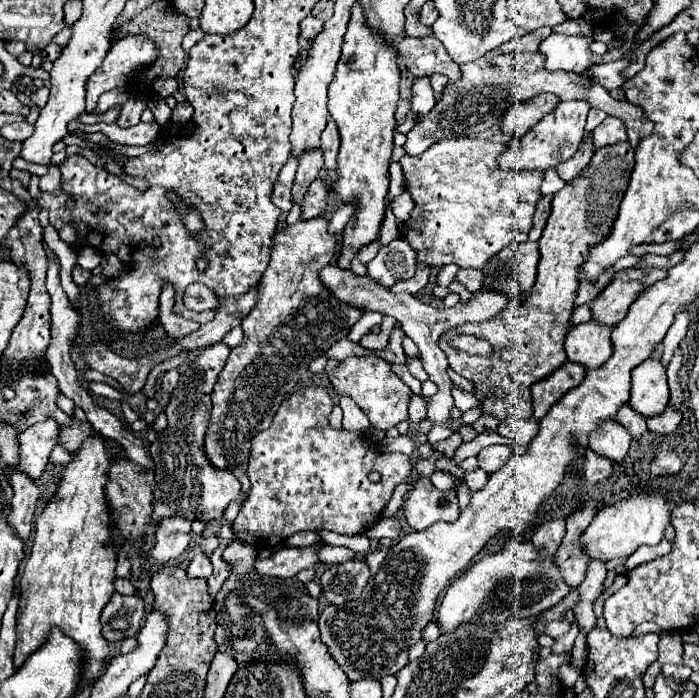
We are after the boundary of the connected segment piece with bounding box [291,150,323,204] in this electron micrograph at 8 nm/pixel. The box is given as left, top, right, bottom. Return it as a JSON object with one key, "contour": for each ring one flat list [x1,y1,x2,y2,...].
{"contour":[[313,150,313,152,305,152,299,158,299,170,291,188,291,200,293,202,303,202,303,196,309,188,309,184,319,176,319,170,323,168,323,154,321,150]]}

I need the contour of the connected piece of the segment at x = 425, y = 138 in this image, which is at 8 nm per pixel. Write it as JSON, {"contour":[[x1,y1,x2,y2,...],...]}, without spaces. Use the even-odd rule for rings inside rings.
{"contour":[[489,52,483,58,461,64,459,70,461,70,461,78,457,82,445,86,443,96,437,98,437,102,435,102,435,108,427,116,421,116,421,120,417,120,413,130,407,134,407,142,403,146,407,154,421,154,431,144,435,144,437,140,447,136,447,128,441,118,449,118,449,138,453,136,453,132,455,132,455,136,473,136,473,134,479,134,479,132,485,132,485,130,497,126,503,120,503,112,507,112,507,108,527,102,529,98,535,98,541,92,553,92,561,100,587,100,593,108,599,108,599,110,607,112,609,116,623,120,623,124,627,128,627,142,631,144,631,148,637,148,639,140,649,136,653,130,653,124,649,120,645,120,643,110,639,110,637,106,633,106,629,102,613,100,611,94,601,84,593,84,589,76,571,74,571,72,563,72,563,70,547,72,543,68,543,56,539,56,537,52,533,52,533,54,531,52,529,54],[483,86,489,86,489,94,469,94,471,90,483,88]]}

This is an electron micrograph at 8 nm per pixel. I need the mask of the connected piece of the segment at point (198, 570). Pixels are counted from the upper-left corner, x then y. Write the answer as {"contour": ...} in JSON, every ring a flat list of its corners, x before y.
{"contour":[[197,554,187,566,189,578,209,578,211,574,213,574,213,566,211,566,211,560,205,554]]}

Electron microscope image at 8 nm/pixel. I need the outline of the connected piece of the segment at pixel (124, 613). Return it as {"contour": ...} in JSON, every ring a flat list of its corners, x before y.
{"contour":[[115,592,101,612,103,638,119,642,135,636,141,628,143,614,143,600,139,596,123,596]]}

